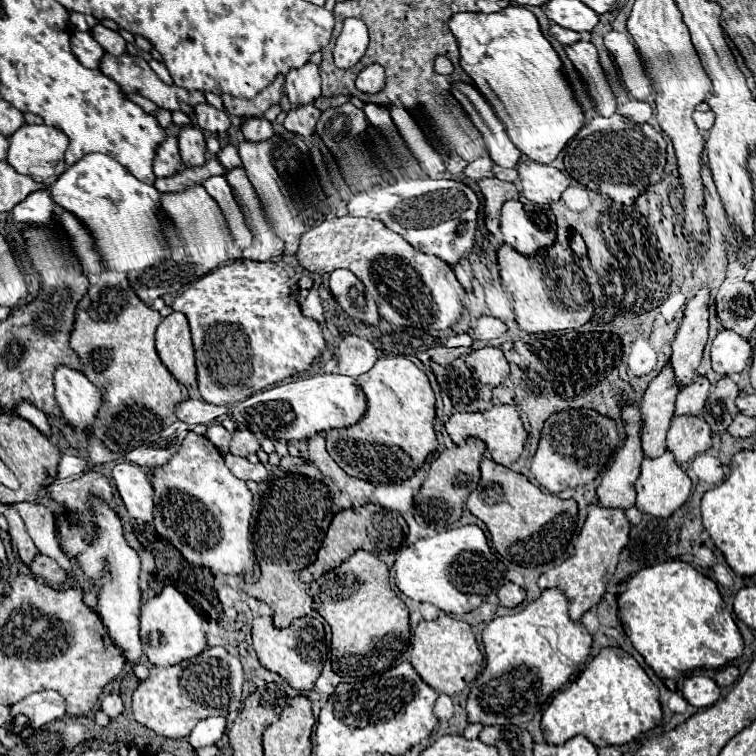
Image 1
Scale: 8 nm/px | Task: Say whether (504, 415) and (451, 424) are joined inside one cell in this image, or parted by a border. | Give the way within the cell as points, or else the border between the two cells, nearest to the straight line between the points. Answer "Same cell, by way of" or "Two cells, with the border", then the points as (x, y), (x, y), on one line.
Same cell, by way of (507, 419)

